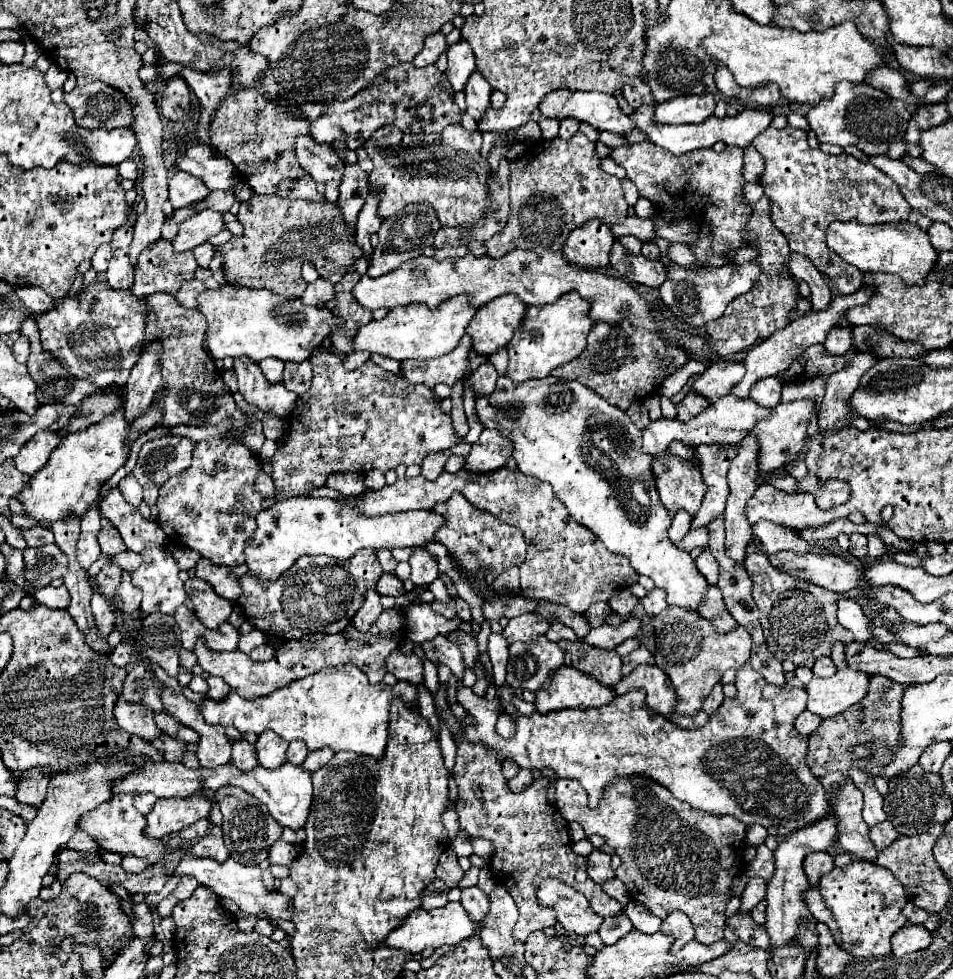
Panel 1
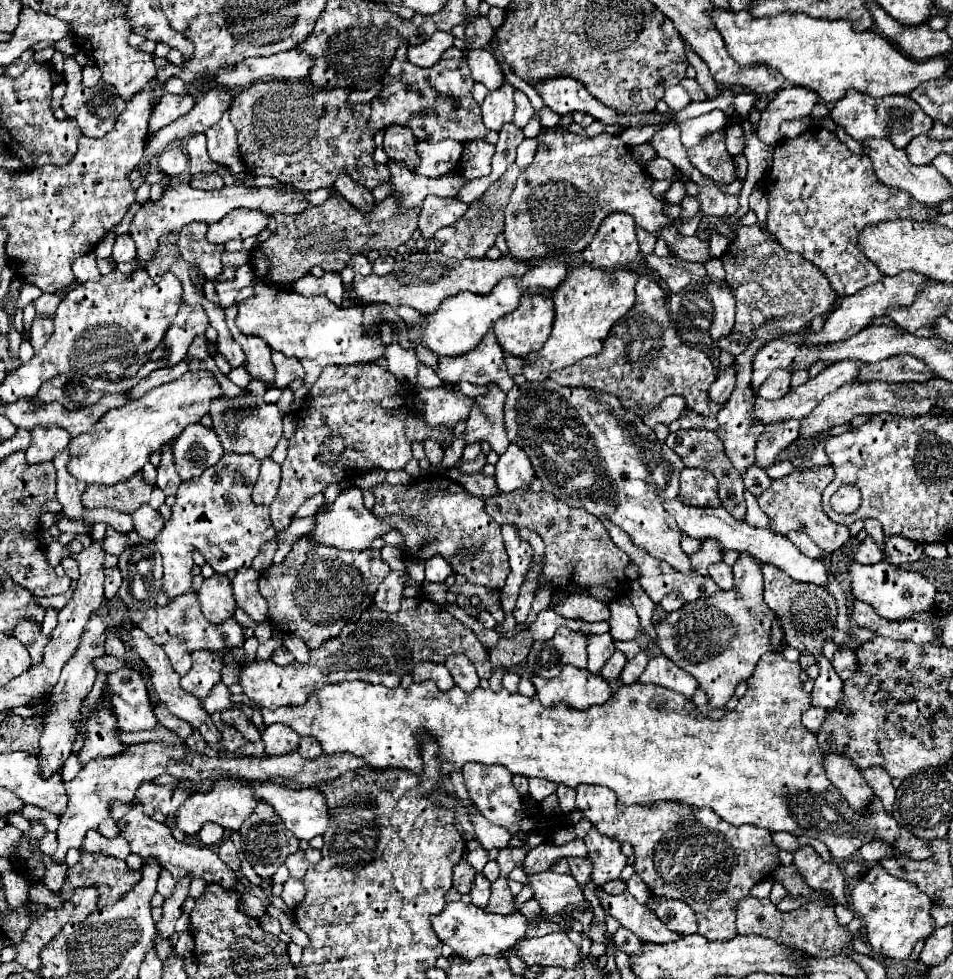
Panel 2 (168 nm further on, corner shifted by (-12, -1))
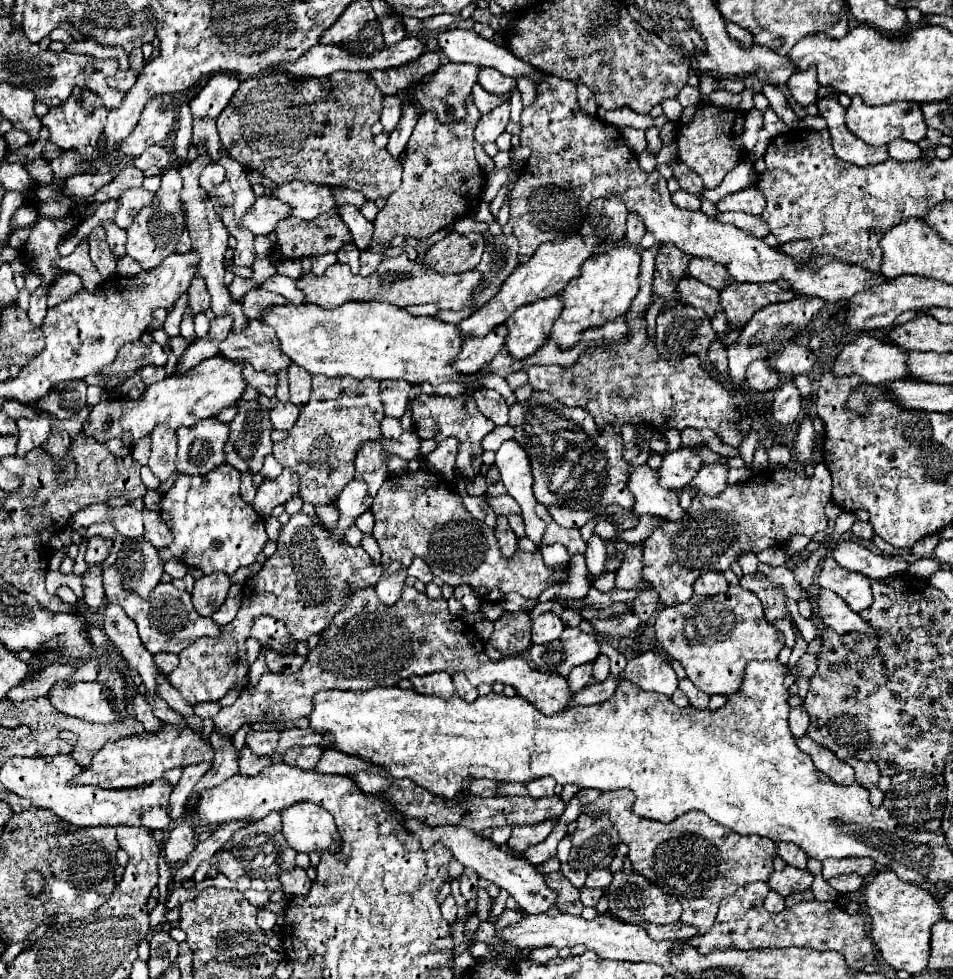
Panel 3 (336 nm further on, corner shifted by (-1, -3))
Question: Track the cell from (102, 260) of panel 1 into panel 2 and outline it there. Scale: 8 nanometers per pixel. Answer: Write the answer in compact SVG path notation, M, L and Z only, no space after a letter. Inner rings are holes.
M129 234L117 236L115 246L113 246L113 258L117 262L129 262L129 260L135 258L135 254L137 254L137 248L135 248L133 238Z

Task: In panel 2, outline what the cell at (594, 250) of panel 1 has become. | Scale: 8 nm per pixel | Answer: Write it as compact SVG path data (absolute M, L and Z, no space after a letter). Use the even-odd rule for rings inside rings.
M609 214L597 234L583 250L583 258L593 268L619 268L639 254L639 242L635 236L635 222L631 214Z

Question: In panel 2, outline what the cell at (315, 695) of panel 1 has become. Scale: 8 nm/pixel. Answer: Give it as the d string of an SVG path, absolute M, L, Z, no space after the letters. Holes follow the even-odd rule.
M767 652L747 680L747 692L739 700L737 708L723 718L713 720L703 716L683 694L667 690L655 684L629 684L621 686L609 702L591 706L587 710L573 710L565 702L557 706L543 706L539 698L527 698L511 694L509 690L493 692L477 688L475 692L463 692L453 686L449 692L437 690L433 682L413 684L411 688L385 688L369 682L341 682L327 684L315 690L307 702L299 708L263 710L265 726L285 724L299 736L313 736L325 754L349 752L365 758L373 768L403 768L415 776L423 774L421 736L431 736L439 750L441 774L449 776L455 770L463 770L467 762L501 764L511 774L525 778L545 778L555 784L577 788L579 784L601 784L617 794L617 806L653 806L653 802L683 802L695 808L713 808L717 814L735 826L753 824L771 832L789 832L795 836L811 836L821 840L833 858L847 858L855 854L863 844L881 840L895 848L897 856L909 856L913 860L931 858L931 846L927 840L909 834L899 822L885 814L881 800L875 796L865 812L853 810L841 796L841 792L829 782L823 770L821 746L813 732L801 726L801 714L811 708L811 696L801 688L801 666L787 662L783 654Z

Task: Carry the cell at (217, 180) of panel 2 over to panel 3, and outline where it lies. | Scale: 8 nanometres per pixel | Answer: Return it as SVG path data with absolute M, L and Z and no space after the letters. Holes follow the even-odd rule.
M210 162L202 174L200 174L200 186L206 190L206 192L212 192L220 182L224 180L224 168L220 164L214 164Z

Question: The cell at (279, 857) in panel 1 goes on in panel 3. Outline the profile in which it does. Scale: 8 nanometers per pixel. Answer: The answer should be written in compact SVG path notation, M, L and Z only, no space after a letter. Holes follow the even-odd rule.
M296 866L294 870L280 874L280 884L282 884L284 894L286 894L288 898L294 898L294 896L298 896L298 894L306 894L306 892L310 890L310 884L312 884L312 882L310 882L306 870L300 868L300 866Z

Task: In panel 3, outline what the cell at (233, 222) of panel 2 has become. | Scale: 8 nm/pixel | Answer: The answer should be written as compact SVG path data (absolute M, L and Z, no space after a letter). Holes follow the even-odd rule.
M262 196L240 218L240 228L250 230L254 234L268 234L276 228L278 220L288 216L290 212L286 212L286 204L280 204L280 200L274 200L270 196Z

